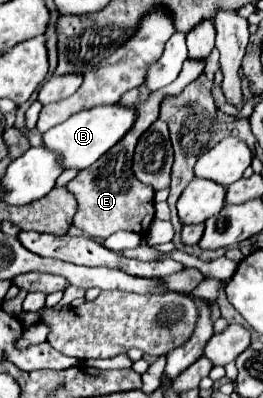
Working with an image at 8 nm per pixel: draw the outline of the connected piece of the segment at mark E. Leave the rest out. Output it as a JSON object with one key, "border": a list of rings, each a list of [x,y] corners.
{"border":[[[188,59],[174,83],[150,93],[150,97],[146,101],[136,103],[134,105],[134,111],[136,111],[134,127],[130,127],[130,131],[110,151],[106,151],[106,155],[102,155],[102,159],[98,159],[98,163],[94,163],[94,167],[80,171],[66,185],[66,189],[78,201],[78,211],[73,218],[75,227],[84,231],[86,235],[92,235],[94,239],[106,239],[118,229],[128,229],[128,231],[136,231],[136,233],[148,231],[148,225],[154,219],[154,189],[140,183],[134,177],[134,173],[132,173],[132,153],[134,153],[138,137],[158,119],[162,101],[170,95],[180,95],[184,91],[184,87],[202,73],[202,69],[204,69],[204,61],[190,61]]]}

